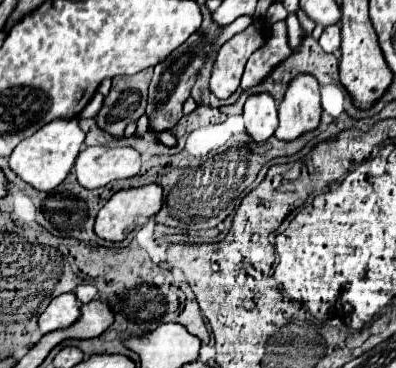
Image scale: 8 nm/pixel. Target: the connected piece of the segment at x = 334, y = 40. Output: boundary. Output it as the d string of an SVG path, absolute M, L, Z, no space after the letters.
M328 26L324 28L322 36L320 36L320 46L324 52L328 54L336 54L340 50L340 26Z

